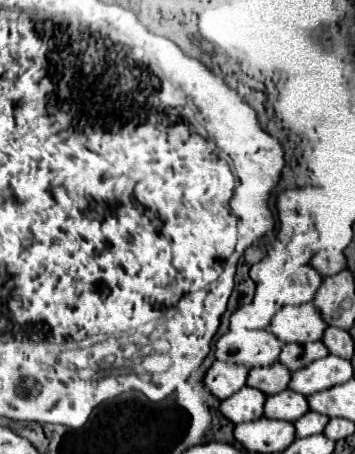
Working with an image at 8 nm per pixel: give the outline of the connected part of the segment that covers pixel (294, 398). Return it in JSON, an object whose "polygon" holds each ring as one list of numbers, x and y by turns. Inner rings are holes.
{"polygon":[[284,390,276,396,268,396,264,402,264,416,272,420,294,422,300,416,304,416,306,412,308,412,306,398,292,390]]}

